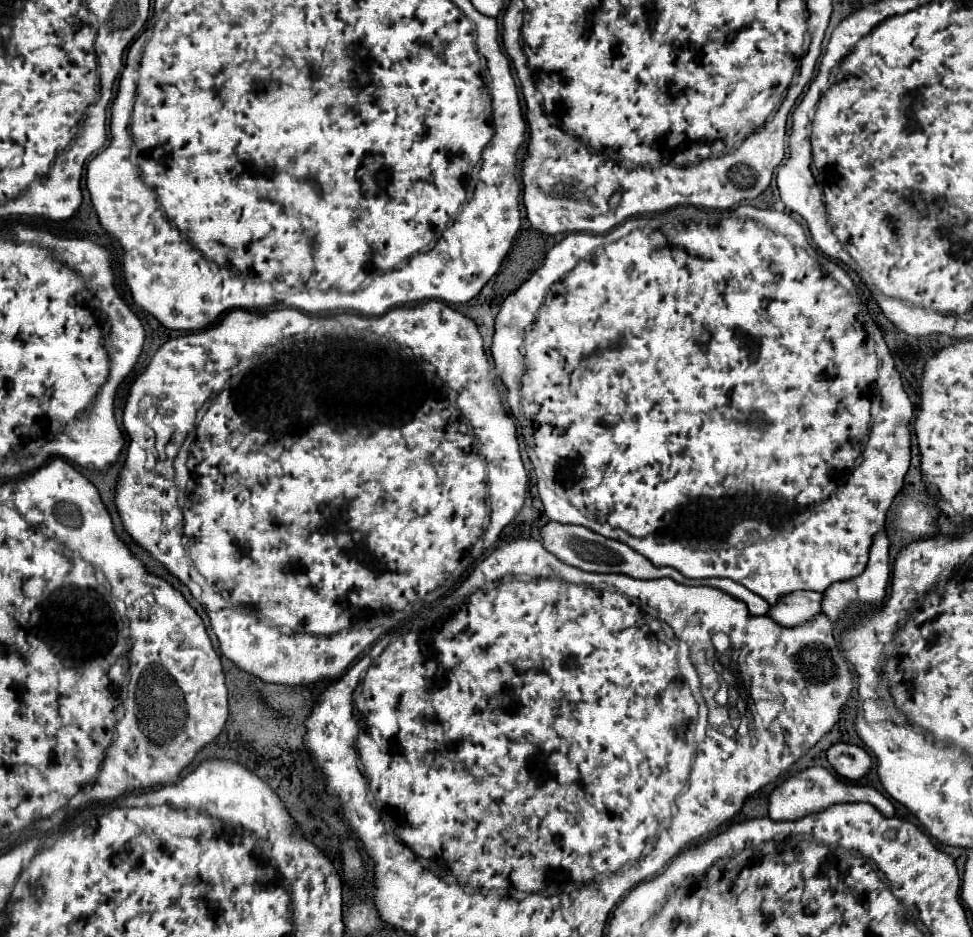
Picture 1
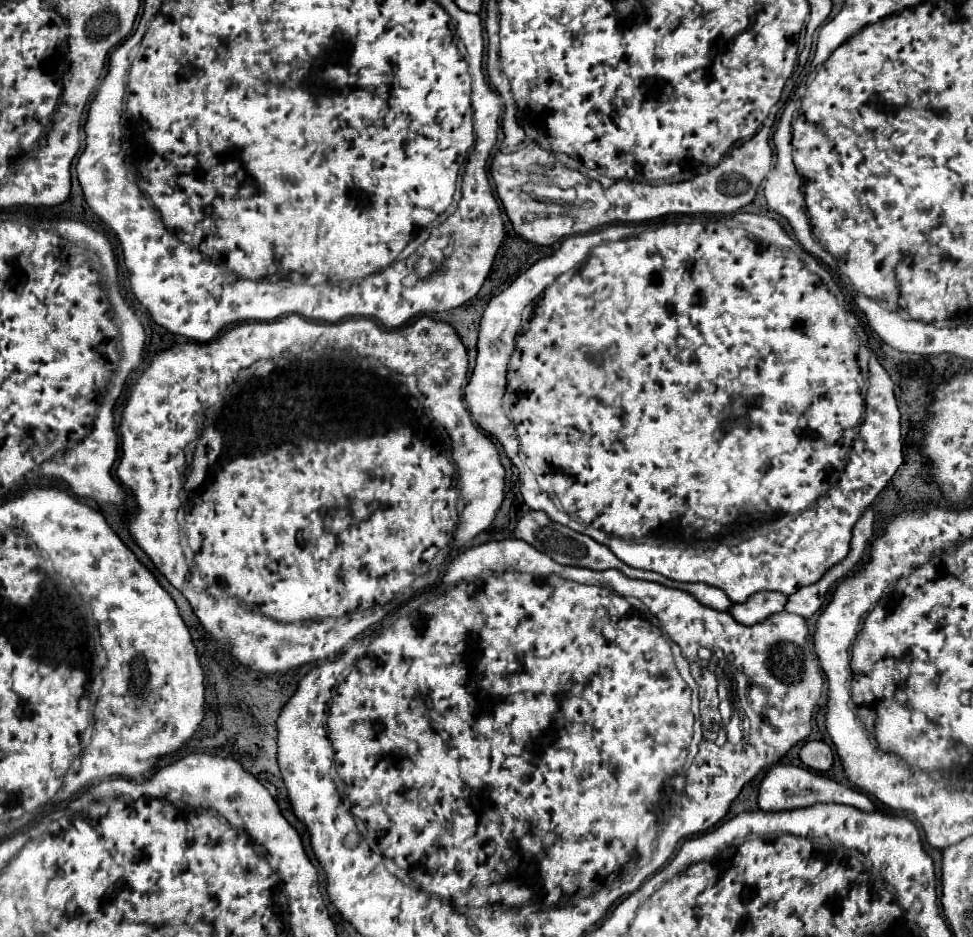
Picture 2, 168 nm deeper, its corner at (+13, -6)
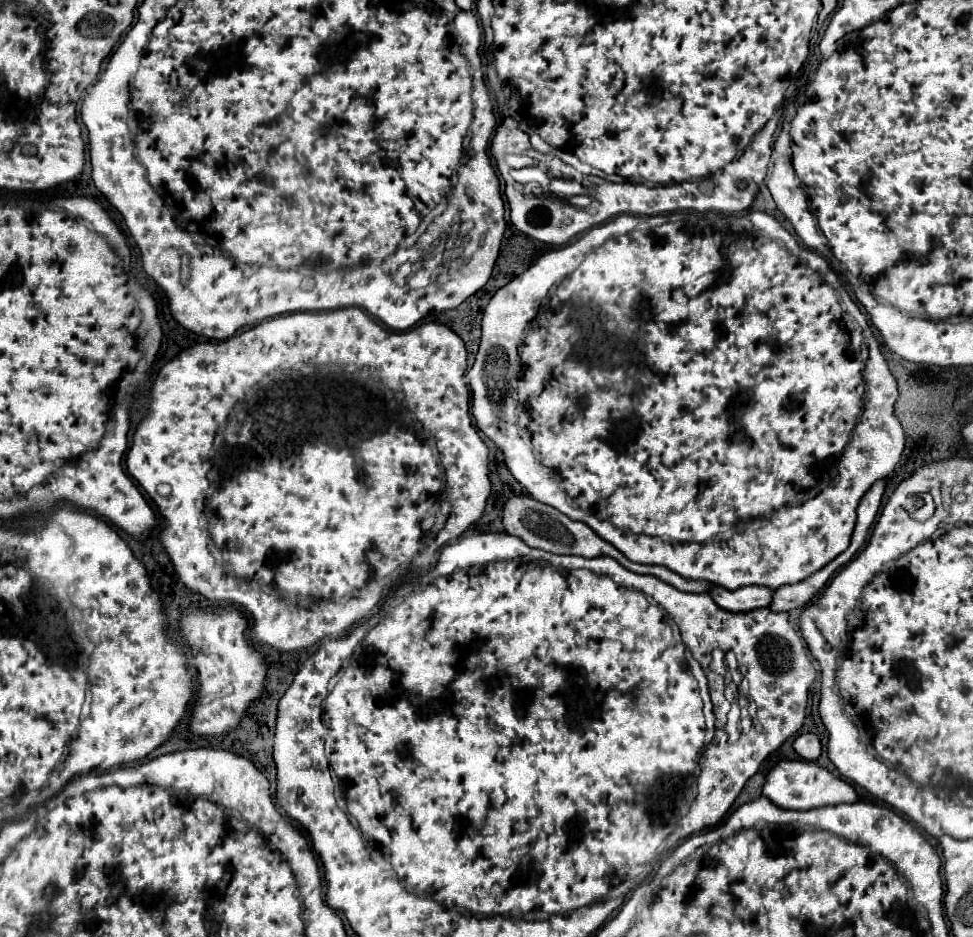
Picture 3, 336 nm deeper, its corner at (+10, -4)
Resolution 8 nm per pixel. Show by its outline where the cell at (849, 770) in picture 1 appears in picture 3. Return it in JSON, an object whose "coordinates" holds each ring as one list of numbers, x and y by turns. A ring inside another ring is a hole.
{"coordinates":[[803,733,803,735,799,735,799,737,795,739,793,747,795,747,795,751,797,751,803,759,807,759,807,761,817,761,819,755,821,755,821,743,819,743,817,735,813,735,813,733]]}

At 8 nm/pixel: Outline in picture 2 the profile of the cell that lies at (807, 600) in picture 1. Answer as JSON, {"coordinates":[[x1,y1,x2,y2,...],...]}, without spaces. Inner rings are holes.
{"coordinates":[[762,591,750,597,746,603,734,603,734,607,730,607,730,615,742,625,754,625,774,613,784,611,784,605,786,595,774,591]]}

